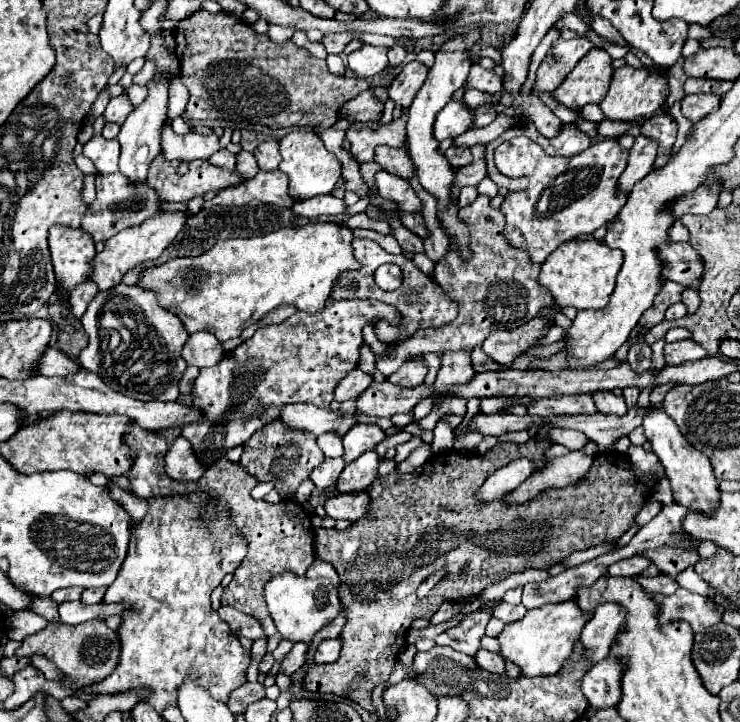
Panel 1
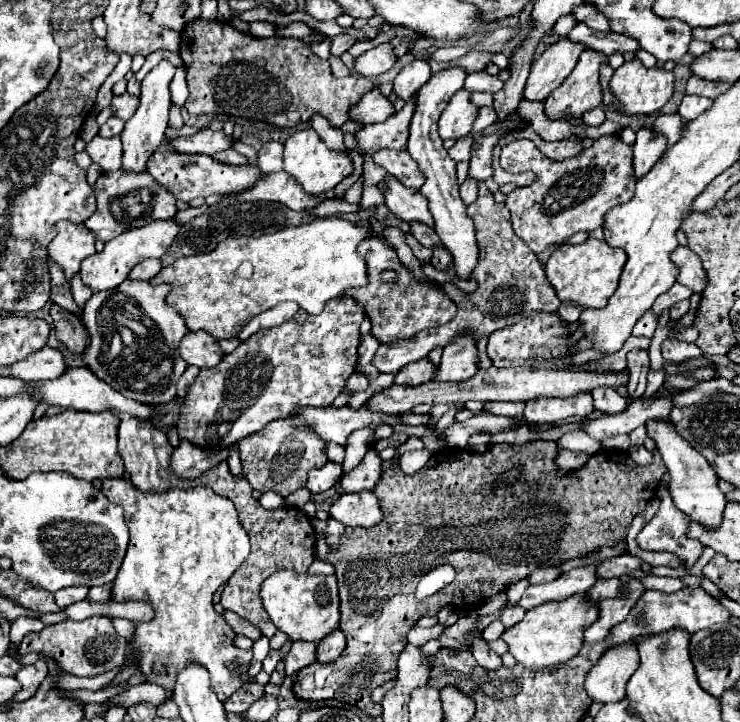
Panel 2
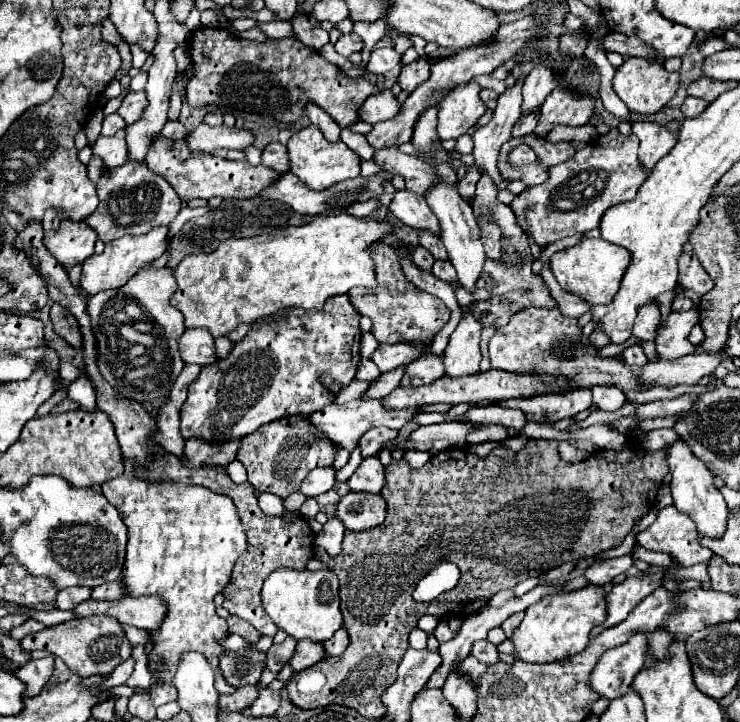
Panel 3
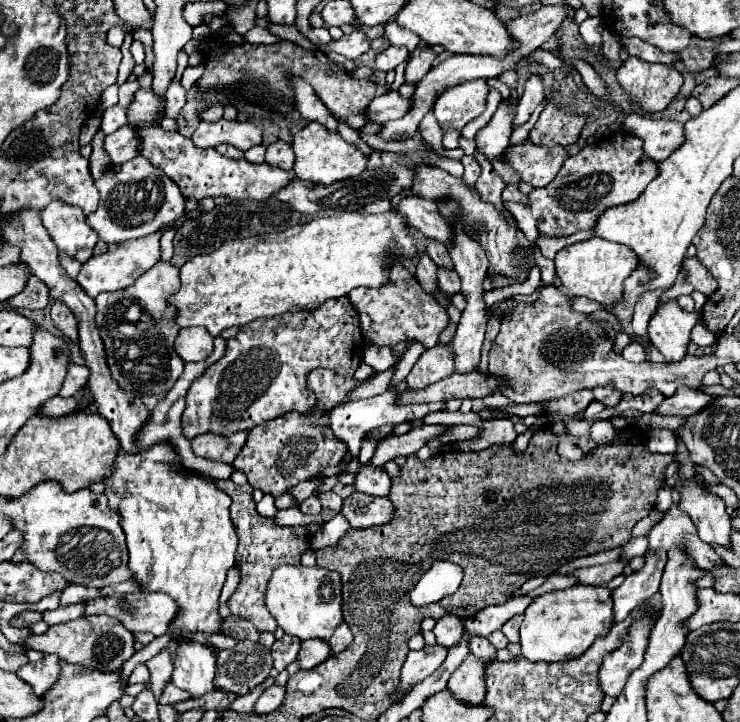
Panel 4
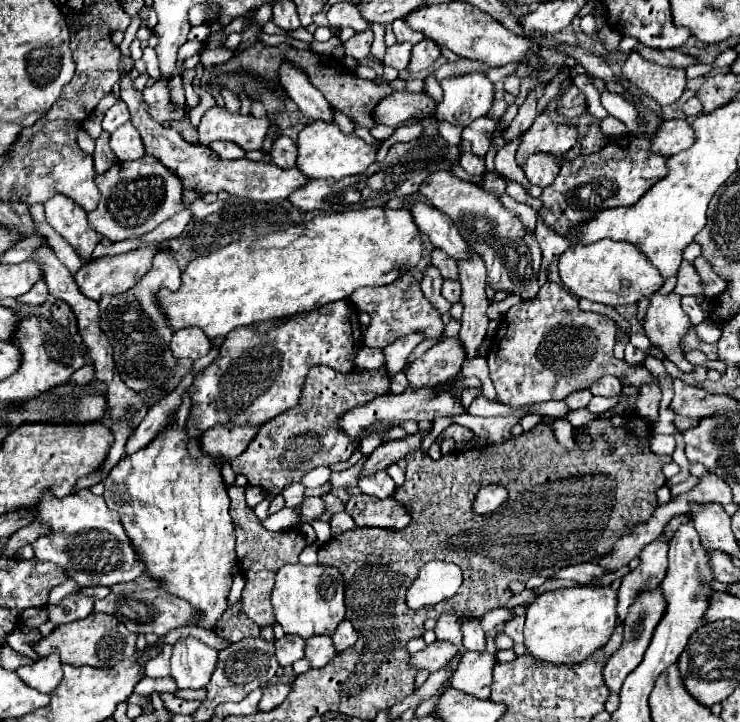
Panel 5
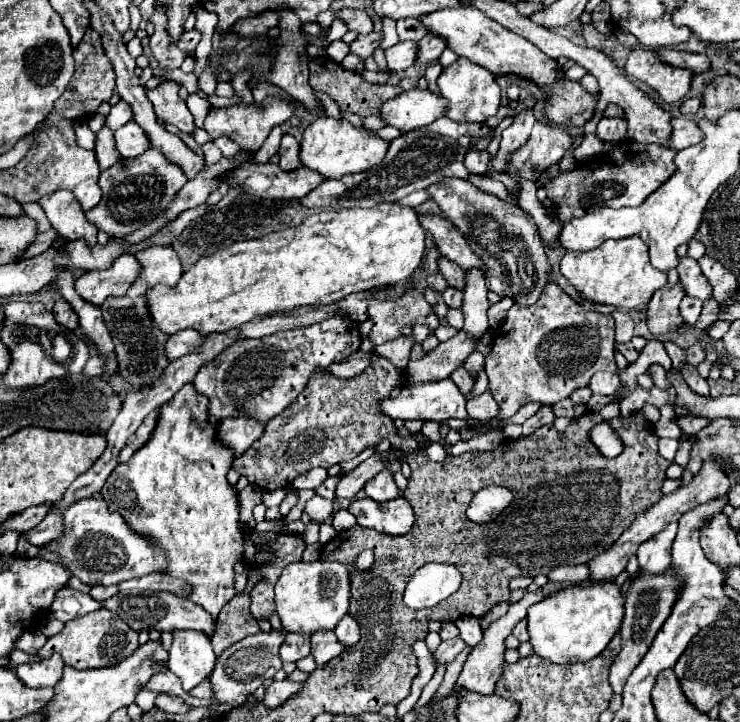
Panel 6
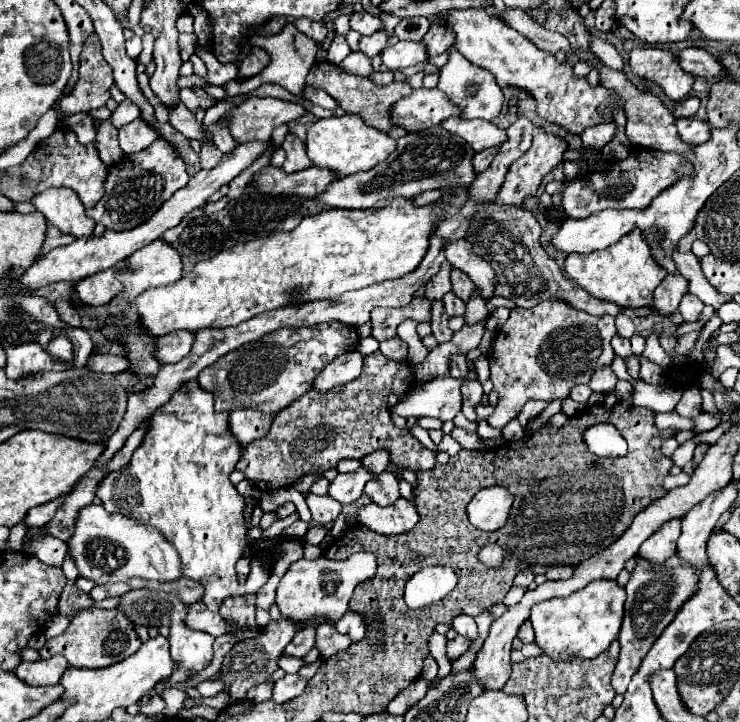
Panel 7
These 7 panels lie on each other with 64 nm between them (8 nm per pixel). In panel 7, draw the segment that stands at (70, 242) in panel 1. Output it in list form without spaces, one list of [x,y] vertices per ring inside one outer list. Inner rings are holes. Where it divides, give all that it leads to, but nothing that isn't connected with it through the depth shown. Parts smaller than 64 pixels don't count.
[[[50,188],[32,198],[32,204],[46,216],[46,222],[56,226],[60,232],[74,238],[92,238],[94,220],[84,214],[84,206],[76,192],[70,188]]]

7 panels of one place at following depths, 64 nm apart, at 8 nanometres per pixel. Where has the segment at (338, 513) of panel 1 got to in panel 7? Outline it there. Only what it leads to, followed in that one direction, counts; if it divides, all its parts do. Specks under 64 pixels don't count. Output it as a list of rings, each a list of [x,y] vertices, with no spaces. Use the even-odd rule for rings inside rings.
[[[400,498],[396,504],[390,504],[388,508],[370,502],[366,506],[360,506],[356,516],[362,526],[378,534],[404,534],[412,530],[418,522],[416,506],[406,498]]]

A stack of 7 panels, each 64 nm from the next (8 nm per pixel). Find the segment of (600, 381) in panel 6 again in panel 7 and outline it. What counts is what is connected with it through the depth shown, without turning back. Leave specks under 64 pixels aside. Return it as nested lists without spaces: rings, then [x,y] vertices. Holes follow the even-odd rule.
[[[602,366],[602,368],[598,368],[598,370],[592,374],[592,378],[590,378],[590,388],[592,388],[592,392],[608,394],[608,392],[614,390],[616,382],[618,382],[618,378],[616,378],[616,374],[612,372],[612,368],[610,368],[610,366]]]

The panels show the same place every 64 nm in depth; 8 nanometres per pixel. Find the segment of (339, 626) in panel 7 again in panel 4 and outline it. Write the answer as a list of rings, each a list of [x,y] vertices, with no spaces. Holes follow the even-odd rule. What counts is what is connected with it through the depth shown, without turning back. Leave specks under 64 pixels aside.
[[[340,624],[340,628],[336,628],[334,636],[328,640],[334,654],[340,654],[342,650],[346,650],[350,642],[352,642],[352,632],[350,632],[350,628],[346,624]]]

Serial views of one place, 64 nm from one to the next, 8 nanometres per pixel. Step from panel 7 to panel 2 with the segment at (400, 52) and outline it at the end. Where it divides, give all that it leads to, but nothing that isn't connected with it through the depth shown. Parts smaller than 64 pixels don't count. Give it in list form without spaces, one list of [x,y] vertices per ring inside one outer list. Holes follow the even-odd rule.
[[[384,42],[380,46],[366,50],[358,58],[354,58],[354,70],[360,76],[372,78],[372,76],[378,76],[382,72],[388,72],[394,66],[394,62],[396,62],[396,56],[392,54],[392,44]]]

